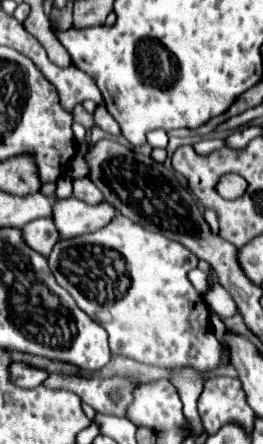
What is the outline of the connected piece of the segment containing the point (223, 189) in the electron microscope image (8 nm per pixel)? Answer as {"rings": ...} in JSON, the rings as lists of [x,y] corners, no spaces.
{"rings":[[[228,173],[228,175],[224,175],[224,179],[220,177],[220,181],[218,181],[218,193],[225,199],[234,200],[244,194],[247,186],[246,180],[242,179],[240,175]]]}

